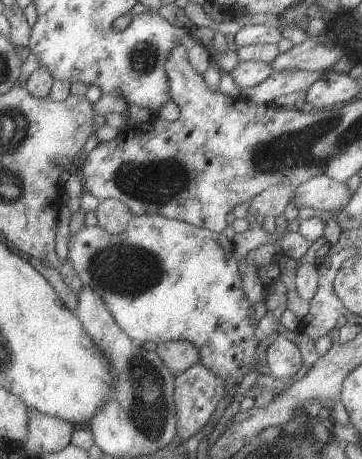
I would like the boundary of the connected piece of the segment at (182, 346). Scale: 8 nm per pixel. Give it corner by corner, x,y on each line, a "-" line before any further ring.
168,341
159,345
156,352
175,375
200,363
201,359
197,346
190,341

